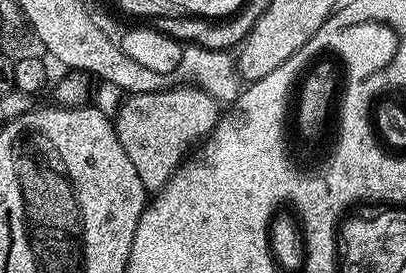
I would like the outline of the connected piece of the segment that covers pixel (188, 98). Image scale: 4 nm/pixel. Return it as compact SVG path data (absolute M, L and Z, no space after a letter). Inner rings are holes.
M175 83L172 89L164 87L153 93L133 93L122 99L119 110L113 113L117 139L121 139L125 155L129 155L137 175L141 175L141 183L149 191L165 187L167 180L183 164L189 150L215 130L221 116L220 102L214 101L199 86L186 83Z

